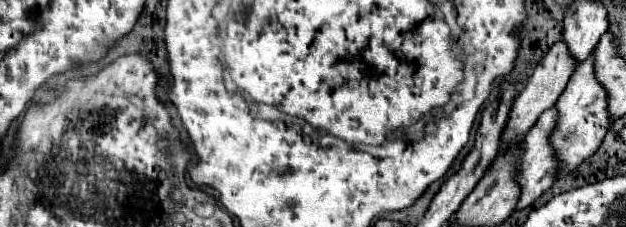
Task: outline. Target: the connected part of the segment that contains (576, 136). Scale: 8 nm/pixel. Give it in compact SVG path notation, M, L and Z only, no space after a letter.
M590 56L586 62L582 62L582 66L576 68L566 90L560 94L560 98L556 102L558 118L556 118L556 126L550 134L550 146L554 148L556 158L562 162L556 178L578 170L578 166L598 150L598 146L602 144L602 138L608 130L606 90L602 90L602 86L598 86L598 80L594 78L592 60L594 58Z

